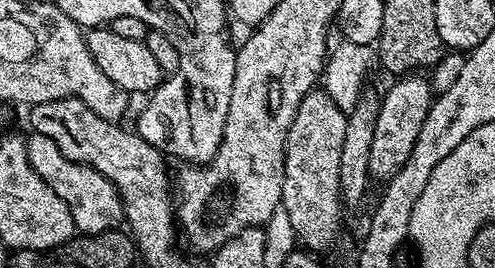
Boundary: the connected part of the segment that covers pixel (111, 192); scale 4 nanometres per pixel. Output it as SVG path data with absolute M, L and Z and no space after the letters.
M34 133L26 136L27 152L29 153L29 165L37 169L37 173L69 205L69 213L73 213L76 232L80 235L96 235L106 231L116 230L124 222L123 202L117 193L117 189L97 169L93 169L84 163L69 161L49 137Z

